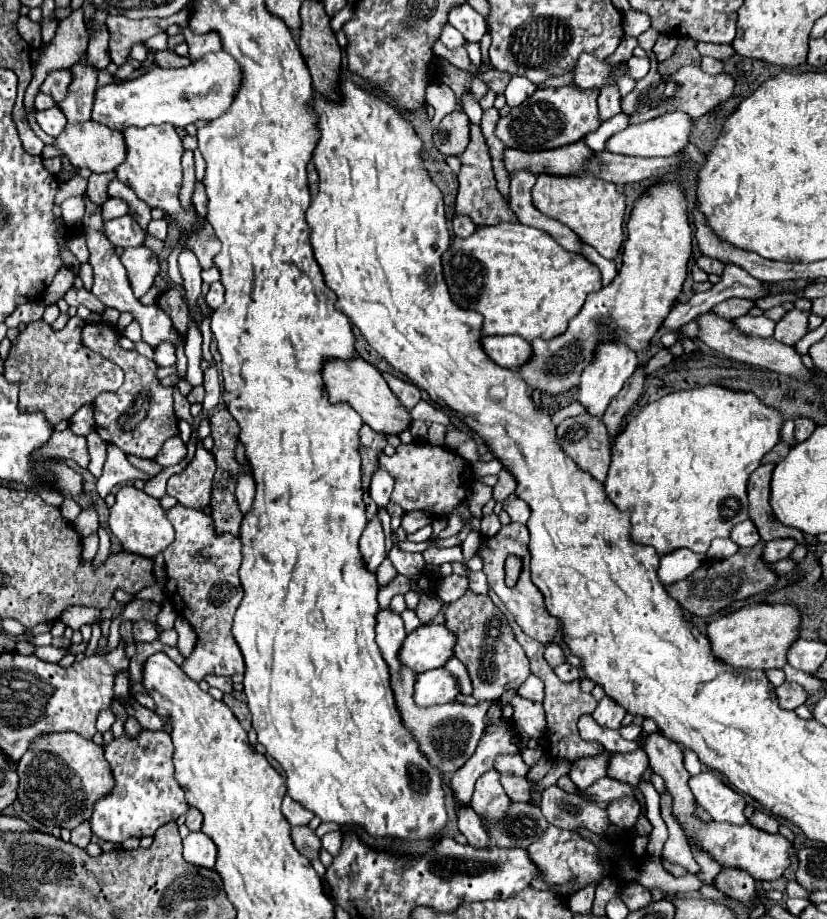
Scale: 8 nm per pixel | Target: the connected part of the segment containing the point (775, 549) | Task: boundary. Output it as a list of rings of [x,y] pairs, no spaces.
[[[786,539],[770,541],[770,543],[766,543],[766,547],[762,549],[762,561],[764,561],[764,563],[776,563],[776,561],[788,557],[794,547],[796,547],[796,545],[794,545],[792,541],[786,541]]]

